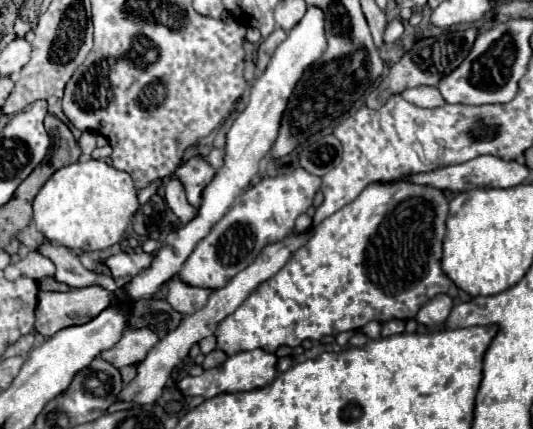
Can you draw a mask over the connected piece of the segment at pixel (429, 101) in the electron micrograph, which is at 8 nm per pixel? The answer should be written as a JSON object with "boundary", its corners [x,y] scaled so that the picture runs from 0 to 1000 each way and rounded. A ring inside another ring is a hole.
{"boundary":[[[784,200],[784,205],[758,210],[754,228],[762,228],[765,238],[773,238],[788,252],[822,252],[822,247],[837,242],[829,233],[829,219],[822,214],[822,205],[811,205],[811,200]]]}

